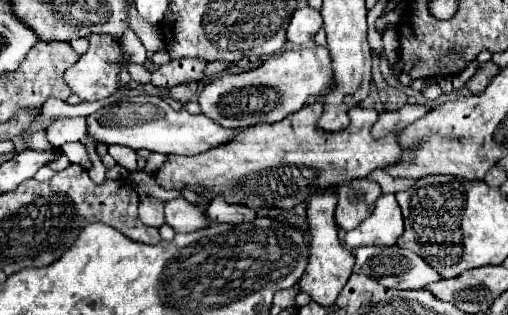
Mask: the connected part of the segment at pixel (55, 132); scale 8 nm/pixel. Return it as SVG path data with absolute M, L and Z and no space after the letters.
M57 118L47 126L47 140L51 146L61 148L65 142L77 142L87 132L87 118Z

